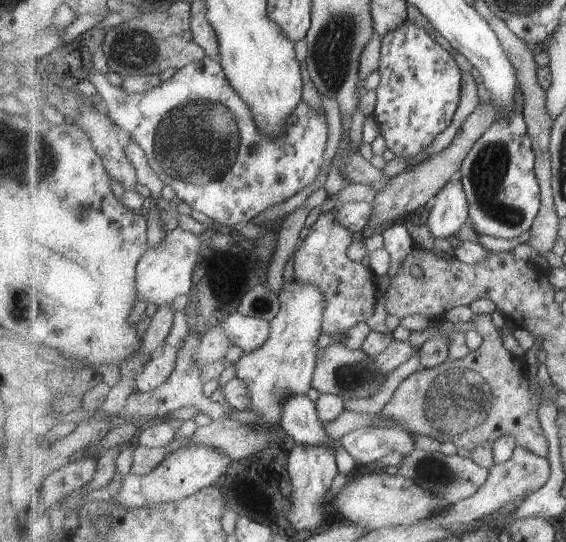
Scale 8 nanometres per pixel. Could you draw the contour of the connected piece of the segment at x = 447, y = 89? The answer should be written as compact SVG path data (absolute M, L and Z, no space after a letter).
M407 20L396 31L382 38L380 70L382 79L376 88L377 101L373 112L380 123L386 146L397 157L412 157L423 152L449 125L456 115L461 96L461 68L450 50L445 50L425 29Z

